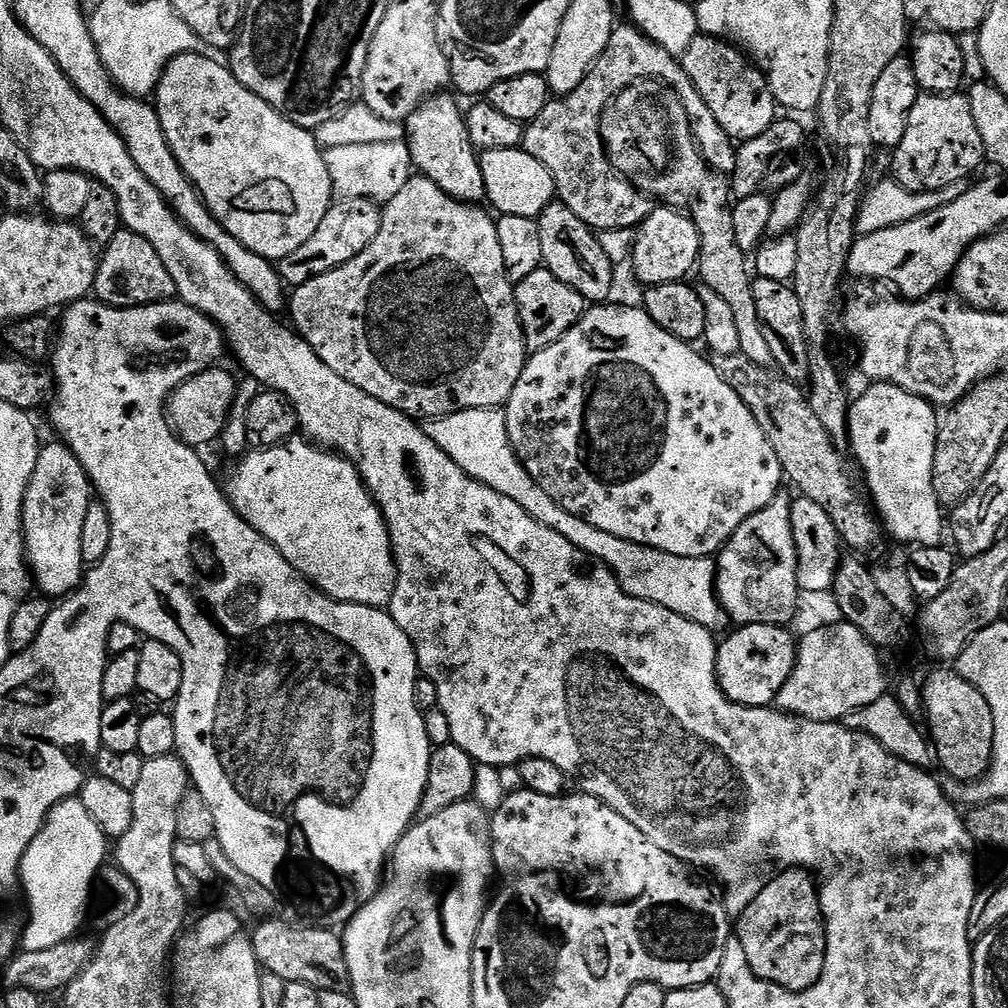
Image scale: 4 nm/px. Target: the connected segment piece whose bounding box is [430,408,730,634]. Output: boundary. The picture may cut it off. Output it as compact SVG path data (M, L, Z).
M499 408L462 410L431 421L430 434L434 442L438 442L438 446L442 446L442 450L446 450L446 454L450 454L450 458L454 458L454 462L458 462L470 478L498 490L498 494L506 494L506 498L514 498L514 502L518 502L530 518L542 522L542 526L558 530L558 534L576 544L578 550L609 568L618 583L634 598L666 606L666 610L674 610L674 614L682 614L698 622L698 626L709 628L713 634L719 633L719 628L729 627L728 612L716 599L715 559L703 556L682 558L678 554L666 554L657 548L626 542L562 510L562 506L558 506L558 502L554 502L554 498L550 498L550 494L546 494L546 490L530 478L520 463L508 437L507 421L507 411Z

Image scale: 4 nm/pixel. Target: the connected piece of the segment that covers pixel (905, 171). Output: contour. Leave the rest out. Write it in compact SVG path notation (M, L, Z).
M930 92L918 97L906 122L906 134L891 156L891 175L911 192L936 192L959 179L969 179L971 172L979 164L983 165L985 159L982 138L978 126L974 126L974 113L967 95Z

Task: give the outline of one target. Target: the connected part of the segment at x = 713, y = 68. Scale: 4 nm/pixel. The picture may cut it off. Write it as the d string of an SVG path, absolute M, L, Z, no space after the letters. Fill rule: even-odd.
M698 34L685 50L682 63L686 74L710 106L710 112L733 141L758 138L758 134L772 127L778 119L776 95L768 85L767 75L737 45L717 36Z

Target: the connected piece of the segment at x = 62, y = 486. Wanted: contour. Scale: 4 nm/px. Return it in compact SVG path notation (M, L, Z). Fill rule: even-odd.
M63 442L45 443L38 454L30 486L24 495L24 550L30 565L34 584L41 588L48 598L64 598L76 591L86 575L86 565L82 558L82 526L86 522L86 510L92 505L94 489L88 481L82 462Z

